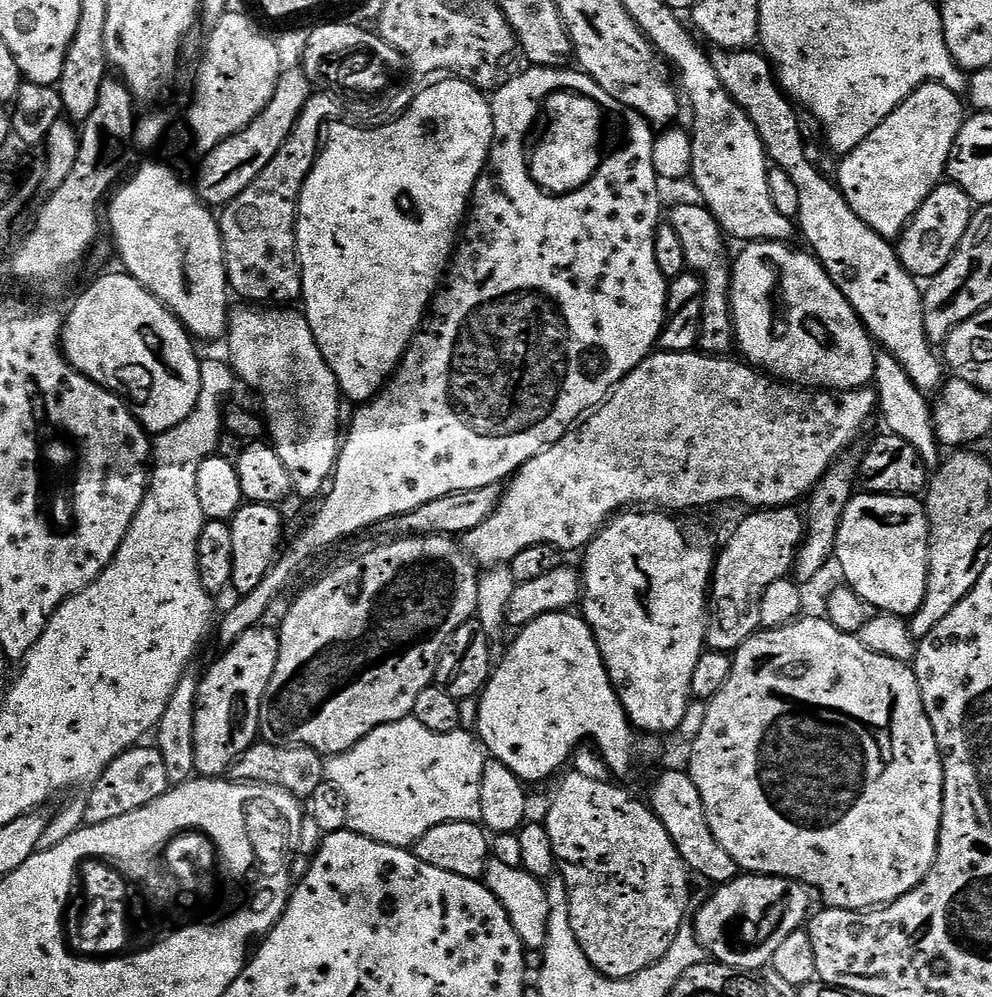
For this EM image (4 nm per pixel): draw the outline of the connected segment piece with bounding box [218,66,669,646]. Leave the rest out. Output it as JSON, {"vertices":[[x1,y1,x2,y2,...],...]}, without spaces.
{"vertices":[[528,66,525,69,525,72,518,73,513,80,506,81,504,85,501,83,491,93,492,149,488,152,488,163,485,164,484,173,478,178,476,189,472,192,470,207,466,213,466,227,455,245,454,255,446,269,446,275,436,295,432,297,430,311,427,313,422,330,412,339,404,356,400,359,399,368,396,369,387,385,380,389,379,396,353,411,352,422,347,425,346,435,340,446,340,456,336,459,336,470,330,481,330,487,323,499,319,501,320,509,309,522,308,528,301,532,300,537,289,548,287,545,286,551,272,565,266,578,262,578,257,589,249,596,239,597,235,601,237,604,221,620,219,617,221,645,227,646,238,642,238,638,242,638,246,630,257,627,263,621,260,619,263,618,264,611,287,588,288,583,295,578,296,571,311,556,316,556,323,548,338,543,343,536,352,536,355,532,370,527,371,524,382,523,383,520,391,522,397,516,405,516,408,512,413,512,418,506,426,506,426,502,434,502,434,498,442,498,442,494,454,494,458,490,478,490,482,486,507,481,530,458,534,458,543,448,558,442,567,432,572,431,581,417,599,408,608,399,612,389,629,372,634,371,647,356,652,355,657,347,668,312,669,277,662,274,658,266,658,258,654,258,654,238,657,228,662,223,662,217,660,217,662,184,652,165,652,140,640,134,624,137,613,151,611,149,605,155,602,171,599,172,599,176,590,180,587,187,572,189,571,192,563,194,553,194,551,191,539,188,530,178,528,162,521,155,521,140,526,135,529,121,532,120,536,100,544,96,548,89,563,85,586,89,589,95,597,95,597,99,604,101,607,105,609,114,615,113,618,105,614,98,610,98,610,94,606,94,606,90,602,90,602,86,595,84,591,78,579,70,568,72,567,67,541,68,539,66]]}

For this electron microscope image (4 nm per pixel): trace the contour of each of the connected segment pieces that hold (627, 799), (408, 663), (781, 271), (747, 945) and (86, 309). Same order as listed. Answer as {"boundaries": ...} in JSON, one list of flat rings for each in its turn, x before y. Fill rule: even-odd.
{"boundaries":[[[572,772,569,776,564,776,556,784,556,789,552,792,552,801,548,804,548,813,542,817,542,823,550,836,550,846,554,850,558,876,564,879,564,884,572,888,566,897,568,906,568,921,574,930,574,938,578,946,586,954,586,958,604,976,611,980,625,980,631,976,636,976,642,970,649,968,654,962,658,962,666,953,672,941,676,939,678,933,682,931,680,924,684,920,684,907,688,904,688,876,689,869,684,867,684,860,678,854,670,834,666,834,666,826,652,813,651,807,640,800,635,800,624,788,619,788,611,779,595,780,592,776,583,776,580,772]],[[401,535,396,540,388,540,337,568,332,568,321,580,316,580,292,605,284,616,284,621,278,624,280,649,278,650,278,666,274,666,274,678,270,678,270,686,266,686,266,694,260,707,259,739,265,744,283,744,297,748,313,748,325,758,331,758,350,750,366,734,370,734,378,726,407,720,414,710,414,702,418,702,418,694,422,690,433,687,436,678,436,664,448,639,467,620,473,619,478,606,478,568,466,555,463,547,450,536,413,536]],[[757,240,743,245,740,257,731,261,732,326,734,344,747,363,767,375,809,390,848,392,873,383,877,349,850,302,838,290,824,265,811,251,799,252,788,242]],[[740,874,735,880,719,885,716,893,696,912,696,928,694,935,705,953,715,963,725,964,727,968,737,970,763,969,771,961,774,950,779,946,782,937,789,936,794,931,803,929,809,919,808,896,809,889,785,876,758,876,755,874]],[[123,271,98,277,77,298,68,316,66,312,63,317,60,342,68,363,98,386,123,397,136,415,136,421,149,434,159,434,178,426,198,402,201,357,192,349,193,337,151,292]]]}

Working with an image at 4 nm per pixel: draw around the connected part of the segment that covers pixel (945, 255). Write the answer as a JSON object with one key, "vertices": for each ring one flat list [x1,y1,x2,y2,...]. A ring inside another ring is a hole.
{"vertices":[[951,182,940,183,926,198,926,202,922,202,914,218,898,237,900,261,909,274,917,278,938,275,958,250,968,229,968,223,972,221,973,211,974,201,966,190]]}

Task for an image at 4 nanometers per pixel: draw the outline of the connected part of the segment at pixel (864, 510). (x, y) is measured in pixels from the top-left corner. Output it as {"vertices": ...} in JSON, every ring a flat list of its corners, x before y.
{"vertices":[[856,494,846,506,842,514,840,529,836,535,835,563,840,563,844,571,847,587,853,588,863,598,865,604,880,612,892,612,895,616,911,618,922,606,922,598,926,598,926,582,928,581,928,509,917,497,914,496,877,496,875,494]]}

